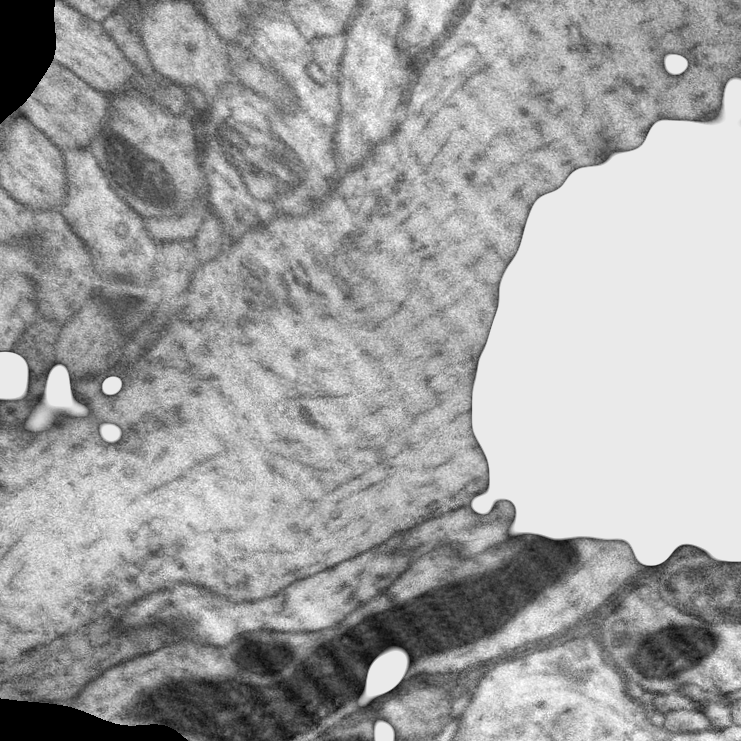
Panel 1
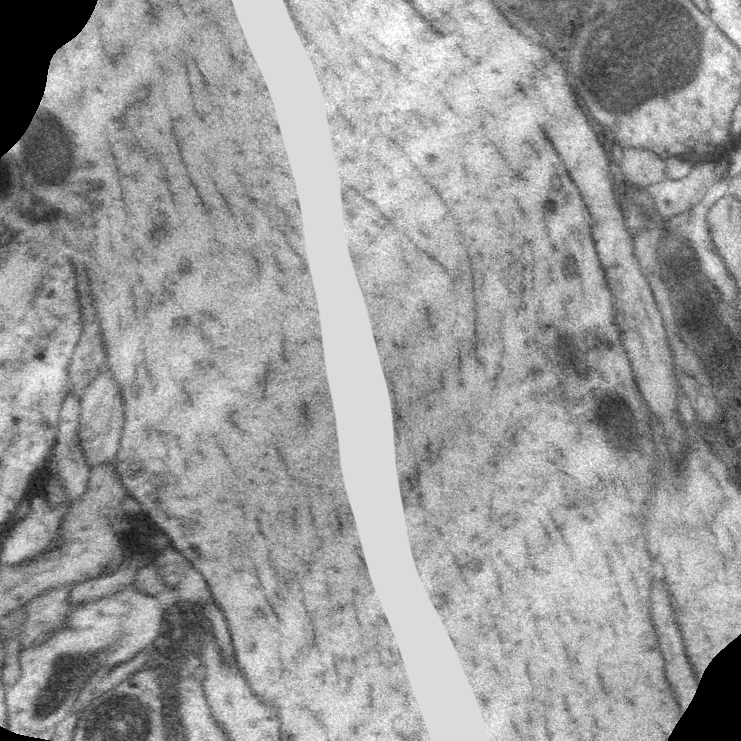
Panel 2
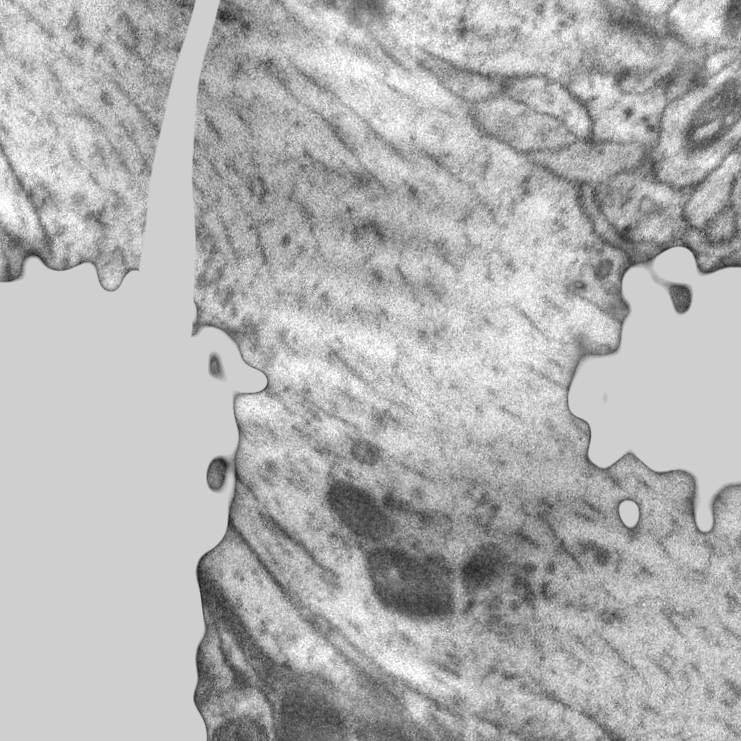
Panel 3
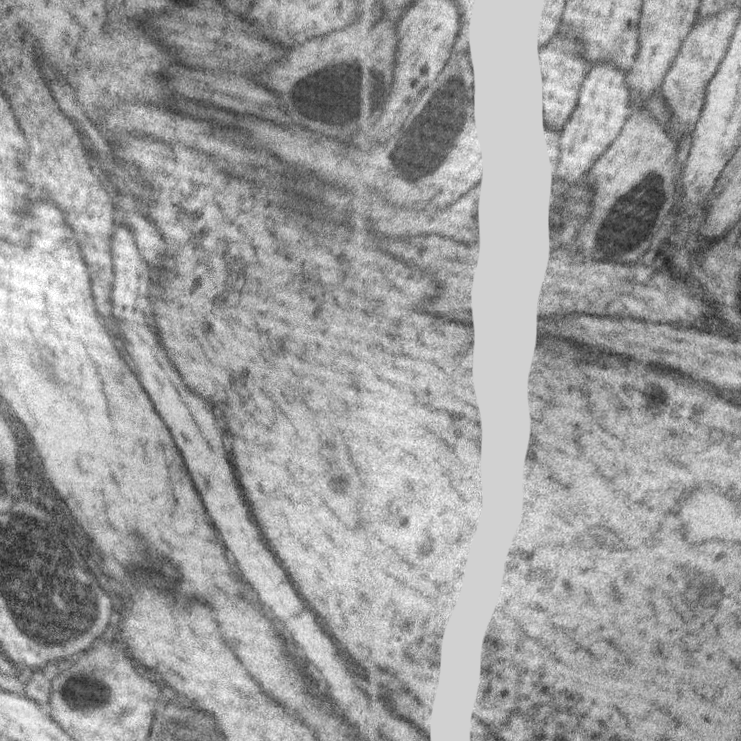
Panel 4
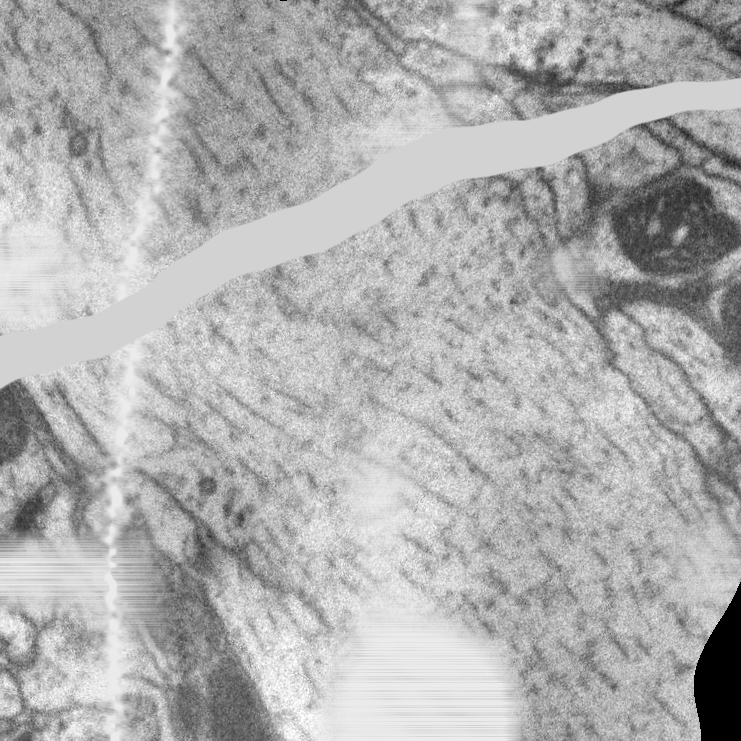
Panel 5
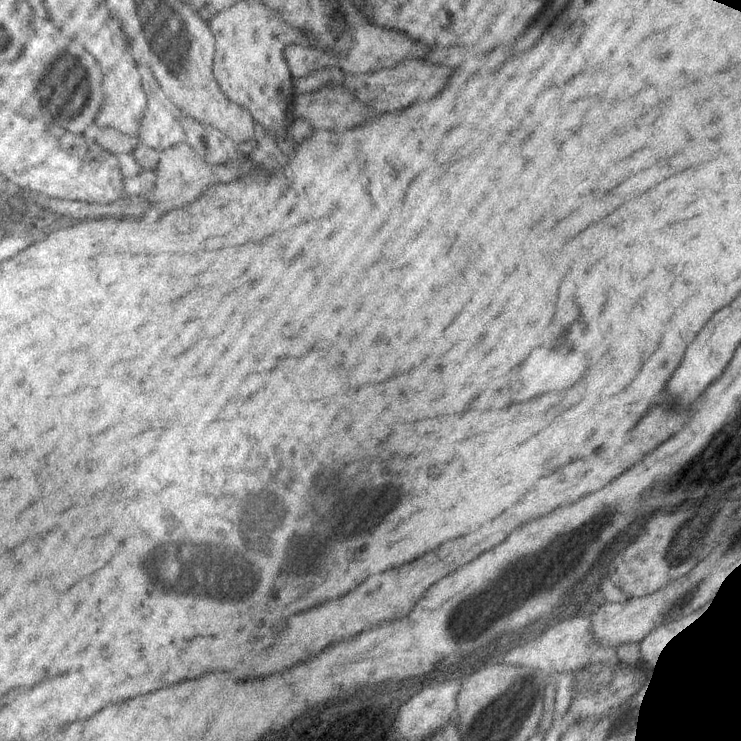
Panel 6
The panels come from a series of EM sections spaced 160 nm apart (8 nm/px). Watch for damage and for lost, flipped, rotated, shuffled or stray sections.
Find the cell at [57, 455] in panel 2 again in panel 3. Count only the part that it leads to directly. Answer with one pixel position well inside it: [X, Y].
[549, 97]

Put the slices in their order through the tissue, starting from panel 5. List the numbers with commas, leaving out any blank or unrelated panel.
5, 2, 3, 6, 1, 4

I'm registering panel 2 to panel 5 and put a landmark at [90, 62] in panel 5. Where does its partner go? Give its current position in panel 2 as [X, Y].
[235, 72]

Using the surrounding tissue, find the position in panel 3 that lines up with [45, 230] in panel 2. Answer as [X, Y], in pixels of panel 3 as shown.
[401, 0]

